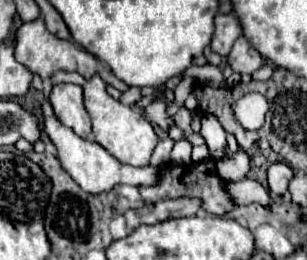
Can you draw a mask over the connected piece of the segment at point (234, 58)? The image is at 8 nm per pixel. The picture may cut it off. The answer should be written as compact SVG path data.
M241 36L237 38L237 42L233 44L229 56L227 56L227 62L229 66L233 68L233 72L239 72L239 74L253 74L255 70L261 68L263 64L263 58L259 56L259 52Z

